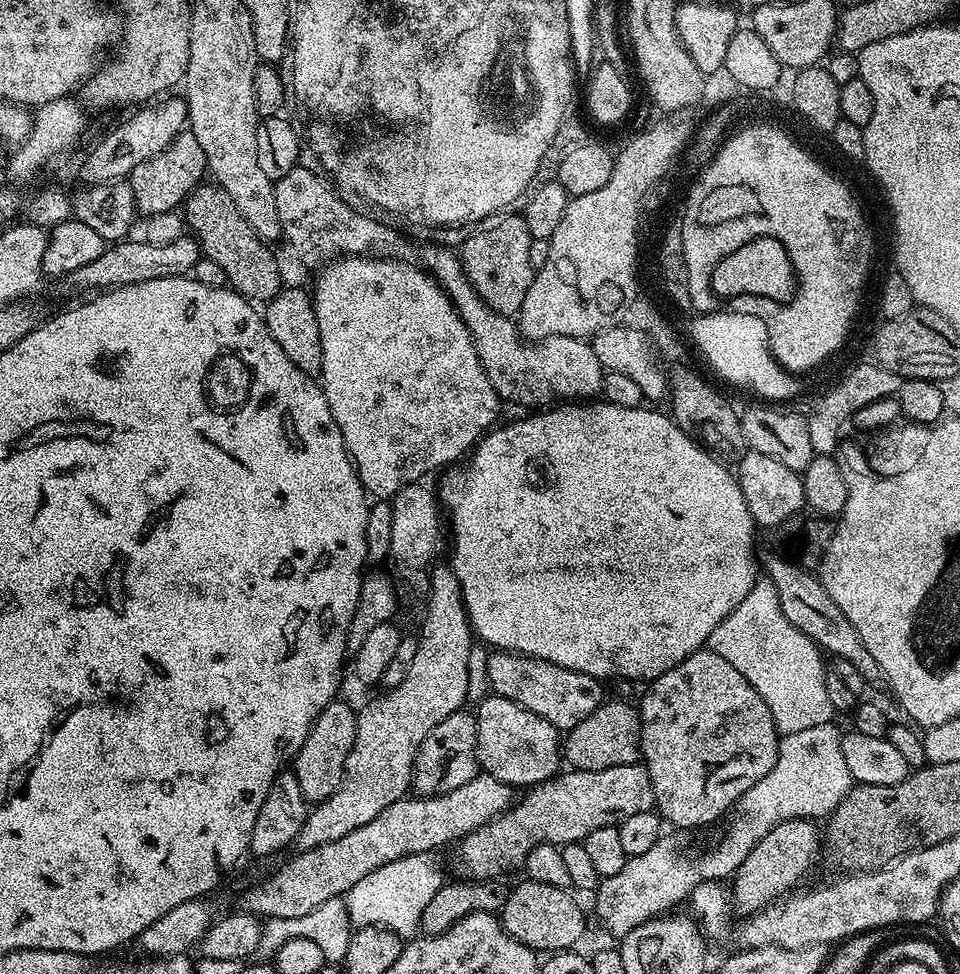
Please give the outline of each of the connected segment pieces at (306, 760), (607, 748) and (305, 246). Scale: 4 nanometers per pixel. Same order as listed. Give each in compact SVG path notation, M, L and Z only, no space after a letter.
M343 698L332 700L324 707L322 714L318 714L310 734L306 734L306 742L302 742L294 761L294 771L309 805L321 804L330 798L330 794L334 794L334 790L338 790L344 777L346 758L354 746L356 713L357 709L351 708Z
M615 698L604 703L590 714L590 718L578 722L562 740L562 756L577 772L582 770L610 770L610 766L630 766L641 759L640 714L635 703Z
M297 166L290 174L275 181L274 202L278 202L280 231L302 263L316 270L346 256L411 257L411 246L390 225L355 212L350 205L344 204L345 197L323 175L320 176L315 176L304 166Z

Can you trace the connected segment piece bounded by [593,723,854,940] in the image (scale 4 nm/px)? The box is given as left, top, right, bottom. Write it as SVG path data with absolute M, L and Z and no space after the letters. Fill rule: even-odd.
M835 723L823 724L781 737L775 766L736 800L729 815L730 834L710 850L689 859L683 842L665 834L652 849L629 856L618 873L603 877L594 893L594 910L609 934L621 940L635 927L685 903L700 884L734 876L754 846L782 822L830 816L854 786L843 761L842 732L836 727Z

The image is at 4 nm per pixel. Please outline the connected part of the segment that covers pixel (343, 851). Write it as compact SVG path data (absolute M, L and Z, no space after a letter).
M481 771L470 778L466 786L458 786L458 790L437 796L409 795L386 806L386 810L382 810L378 818L366 822L366 826L358 826L358 830L350 830L350 834L334 842L326 842L326 846L299 851L273 876L245 890L243 911L267 919L303 918L324 902L347 897L348 891L358 886L366 874L374 874L374 870L378 870L378 866L386 866L386 862L432 854L443 844L455 845L463 836L477 832L483 824L490 823L512 807L512 792L513 785Z

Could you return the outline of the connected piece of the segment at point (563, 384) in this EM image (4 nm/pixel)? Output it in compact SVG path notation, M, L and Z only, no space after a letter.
M424 244L416 252L415 263L439 282L444 293L470 330L476 353L486 378L494 386L501 401L513 400L516 404L556 406L561 402L588 402L604 387L604 367L598 362L591 343L578 336L551 336L531 341L520 335L515 319L498 314L482 302L470 278L466 278L459 255L436 244Z

